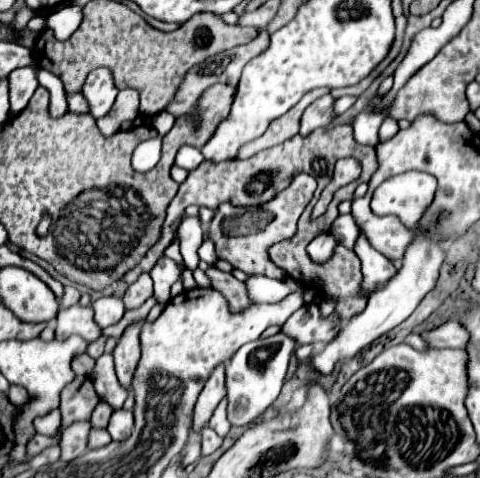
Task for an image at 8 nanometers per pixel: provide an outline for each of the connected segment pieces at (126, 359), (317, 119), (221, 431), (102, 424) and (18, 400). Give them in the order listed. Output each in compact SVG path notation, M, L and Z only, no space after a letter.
M140 323L130 325L124 335L120 337L116 349L114 349L114 363L116 363L116 377L124 389L130 389L138 359L140 359Z
M324 95L320 99L316 99L302 115L302 121L300 121L300 135L308 137L312 131L316 129L322 129L322 127L330 127L332 121L336 119L336 113L334 113L334 103L336 99L332 95Z
M222 399L222 401L218 403L218 407L216 407L216 411L214 411L214 415L212 415L208 427L214 429L220 437L226 437L226 435L228 435L228 431L230 431L232 425L230 425L230 421L228 421L228 417L226 417L226 399Z
M100 401L100 403L98 403L98 407L96 407L96 409L94 409L94 413L92 413L92 419L90 419L92 427L94 427L94 429L106 429L106 427L108 427L108 419L110 419L112 411L114 411L114 409L112 409L106 401Z
M12 385L12 387L10 387L8 399L10 399L14 405L18 405L18 407L22 407L22 405L26 405L26 403L32 401L30 393L24 391L24 387L18 387L18 385Z

